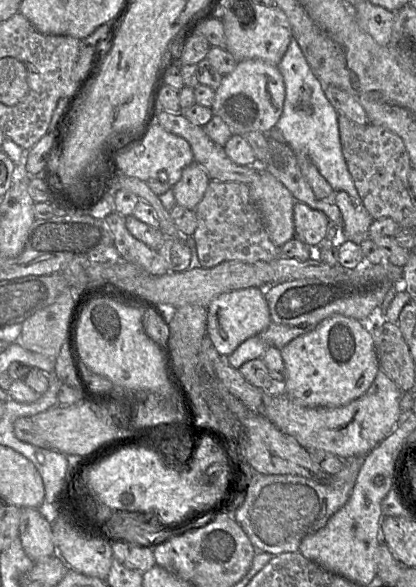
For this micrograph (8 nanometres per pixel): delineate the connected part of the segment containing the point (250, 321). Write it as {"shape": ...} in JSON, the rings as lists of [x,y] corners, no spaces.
{"shape":[[[249,287],[222,293],[207,306],[206,336],[222,357],[230,355],[242,342],[258,335],[270,324],[264,290]]]}

